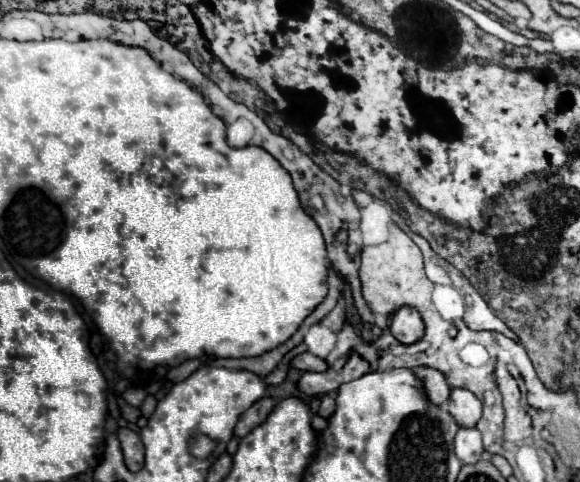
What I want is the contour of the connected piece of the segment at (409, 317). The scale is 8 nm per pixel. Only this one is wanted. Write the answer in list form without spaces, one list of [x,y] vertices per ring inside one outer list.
[[[404,306],[394,314],[390,332],[400,344],[414,344],[424,336],[424,322],[414,308]]]

